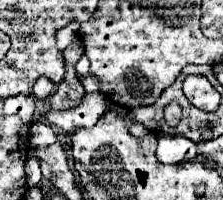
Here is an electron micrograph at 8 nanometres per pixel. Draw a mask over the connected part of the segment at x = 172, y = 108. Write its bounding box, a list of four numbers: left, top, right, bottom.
[164,103,181,126]

